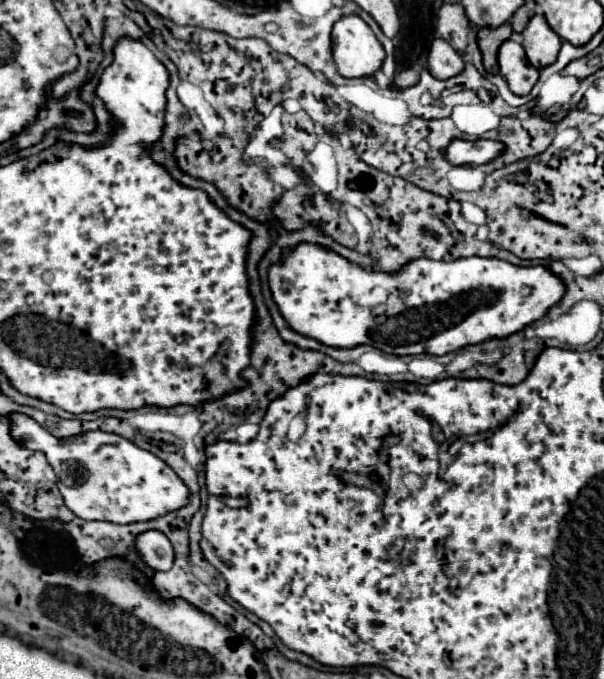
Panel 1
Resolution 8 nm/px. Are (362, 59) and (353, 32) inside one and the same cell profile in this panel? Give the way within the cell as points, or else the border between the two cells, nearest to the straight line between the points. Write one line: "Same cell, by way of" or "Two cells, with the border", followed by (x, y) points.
Same cell, by way of (363, 44)

